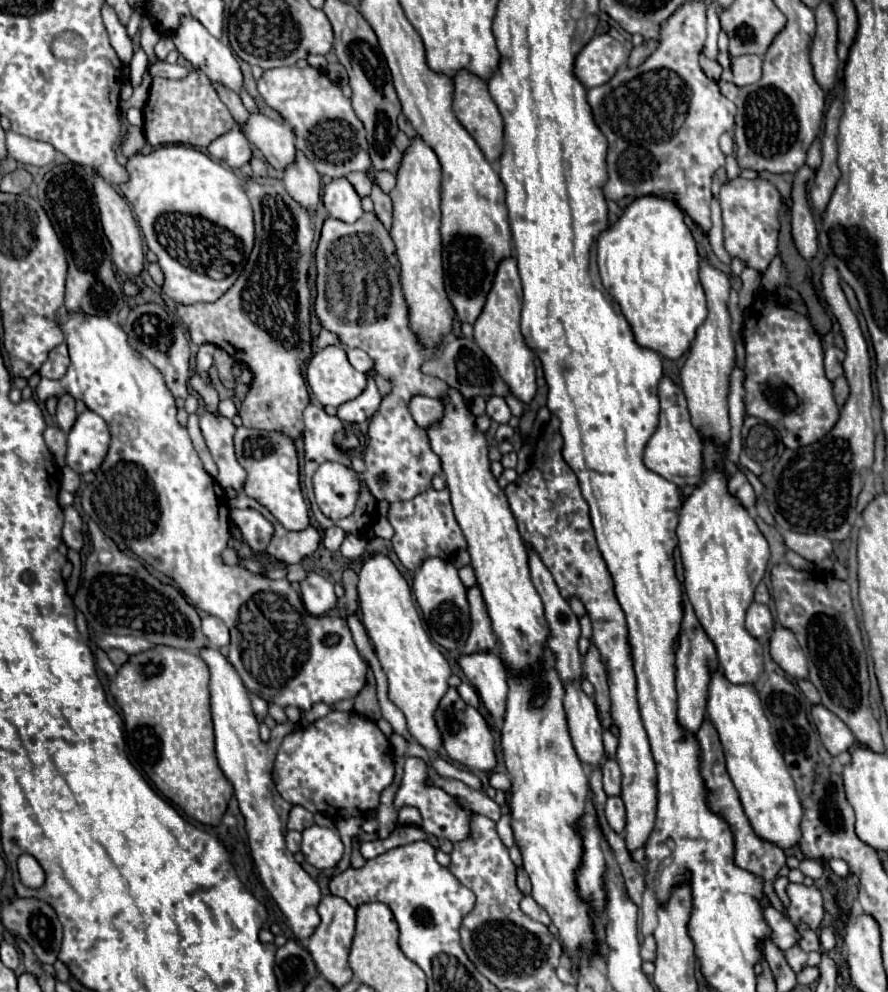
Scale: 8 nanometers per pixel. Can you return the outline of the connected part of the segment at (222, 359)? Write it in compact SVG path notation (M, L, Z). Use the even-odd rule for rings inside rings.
M217 349L213 357L215 357L215 367L219 371L219 379L223 381L223 385L227 389L233 389L235 387L235 377L231 375L231 365L235 363L235 359L231 359L231 355L227 355L223 349Z

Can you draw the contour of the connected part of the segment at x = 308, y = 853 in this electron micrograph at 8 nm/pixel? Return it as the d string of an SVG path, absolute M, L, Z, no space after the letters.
M311 825L303 831L301 851L317 869L335 869L343 857L343 843L335 829Z

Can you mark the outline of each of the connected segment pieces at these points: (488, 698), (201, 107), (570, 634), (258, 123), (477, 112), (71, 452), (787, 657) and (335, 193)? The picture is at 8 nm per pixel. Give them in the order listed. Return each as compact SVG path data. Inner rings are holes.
M495 651L461 655L459 665L471 685L479 691L481 701L489 709L495 721L503 719L505 697L507 697L507 677L501 657Z
M191 69L189 75L183 79L153 77L149 99L143 107L143 131L145 131L145 139L153 147L183 143L183 145L205 149L209 147L211 141L225 135L233 127L235 127L235 121L229 109L219 99L215 87L211 85L209 77L203 75L203 71Z
M529 551L529 569L531 569L531 581L535 585L535 589L539 591L543 605L545 605L545 619L549 625L549 637L547 637L547 645L549 649L555 653L555 669L559 673L559 679L567 685L573 683L577 679L581 679L583 669L581 669L581 653L579 653L579 637L581 637L581 629L579 629L579 621L577 615L571 611L567 599L561 597L551 573L547 571L547 567L541 563L541 559L537 557L535 551Z
M261 113L249 115L243 135L249 139L253 147L257 147L263 153L265 161L279 171L285 171L289 165L297 161L295 137L287 123L277 123Z
M459 69L453 77L453 85L455 85L455 93L453 93L453 113L459 119L459 123L469 131L469 135L475 139L475 143L479 145L479 149L483 151L485 159L489 163L495 163L503 151L503 119L499 115L497 105L493 103L487 83L473 75L467 69Z
M87 409L77 417L73 429L67 435L65 465L77 471L79 475L87 471L97 471L107 455L107 447L107 423L95 411Z
M775 627L769 637L769 653L771 659L793 679L807 677L807 659L793 635L787 627Z
M347 177L333 179L323 187L323 203L329 211L329 217L341 219L345 223L355 223L363 215L361 197L347 181Z

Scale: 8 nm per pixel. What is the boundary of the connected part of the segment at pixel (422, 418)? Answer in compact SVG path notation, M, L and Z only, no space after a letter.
M413 395L409 401L409 411L419 427L429 427L433 421L441 419L443 405L439 399L427 397L427 395Z

